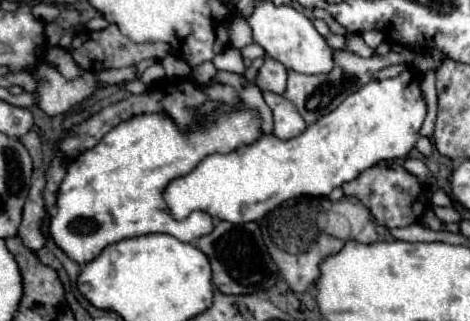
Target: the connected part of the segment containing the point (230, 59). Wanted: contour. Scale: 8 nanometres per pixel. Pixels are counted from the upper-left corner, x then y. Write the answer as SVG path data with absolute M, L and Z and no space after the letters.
M227 47L225 51L217 53L213 59L217 69L225 69L225 71L233 71L233 73L243 73L241 71L241 51L237 47Z

